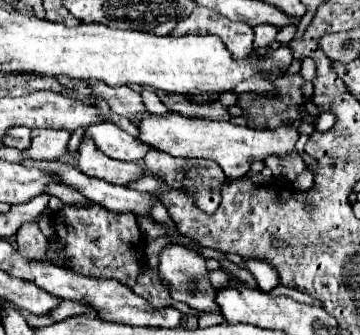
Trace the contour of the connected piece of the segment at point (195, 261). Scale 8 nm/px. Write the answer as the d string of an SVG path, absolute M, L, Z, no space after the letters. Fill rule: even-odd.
M168 245L162 253L160 253L160 265L158 265L158 273L162 277L162 281L170 287L170 295L174 301L182 301L188 307L202 311L202 313L216 313L218 305L214 301L216 297L216 289L210 285L208 281L208 269L206 269L206 259L200 257L196 251L184 247L184 245Z

